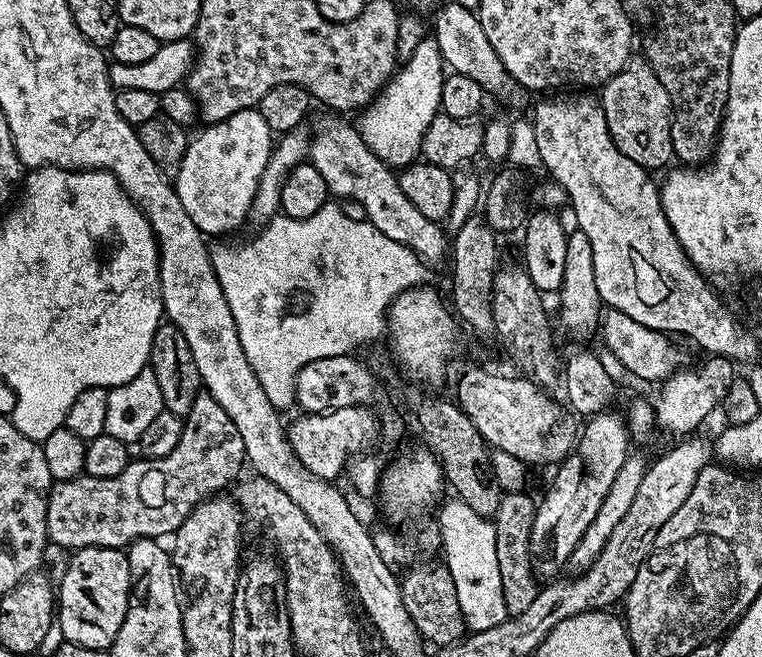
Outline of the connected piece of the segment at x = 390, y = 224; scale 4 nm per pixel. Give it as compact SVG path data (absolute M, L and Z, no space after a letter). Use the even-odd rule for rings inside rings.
M336 118L324 124L310 140L310 162L322 174L329 193L341 201L353 200L364 207L363 215L378 231L394 242L406 246L429 265L436 264L450 252L450 236L437 221L426 218L402 194L399 175L384 164L362 142L359 127Z

